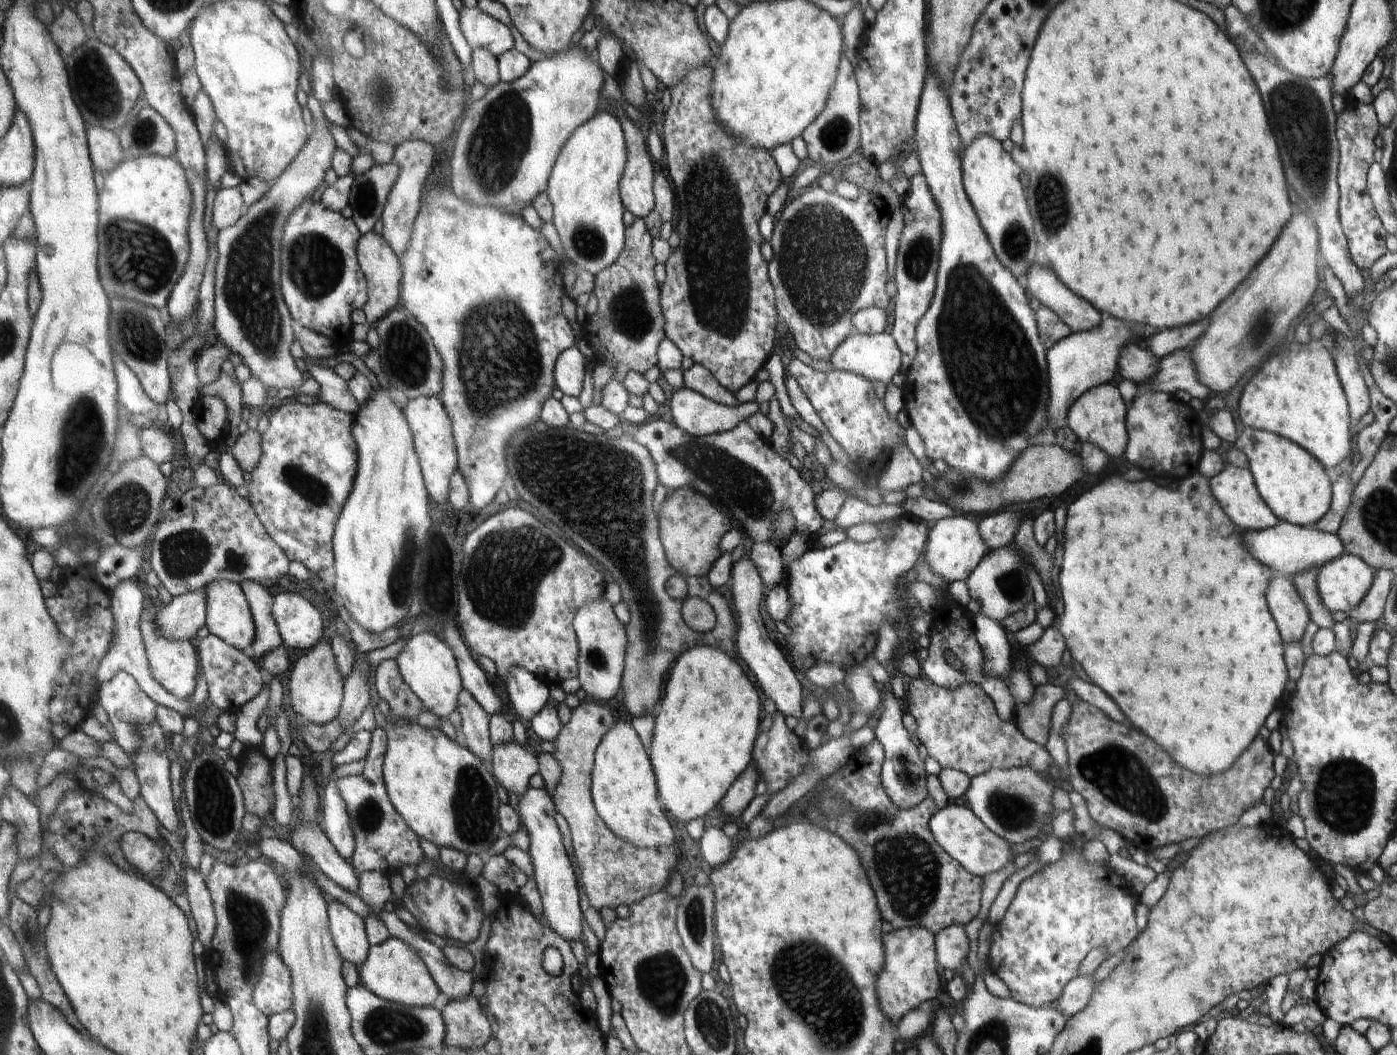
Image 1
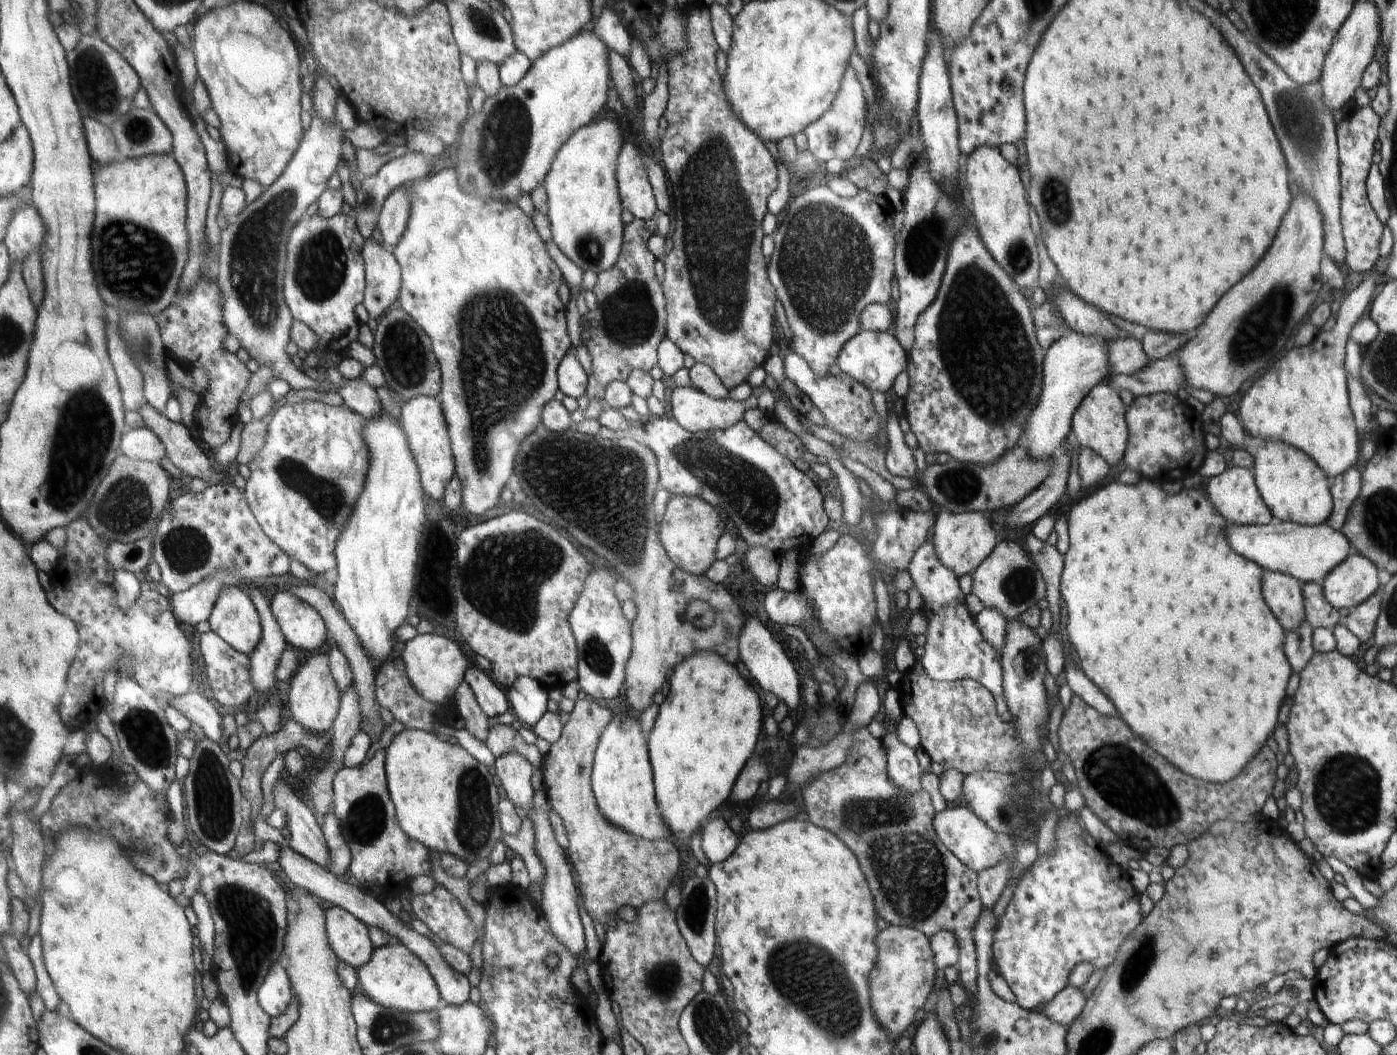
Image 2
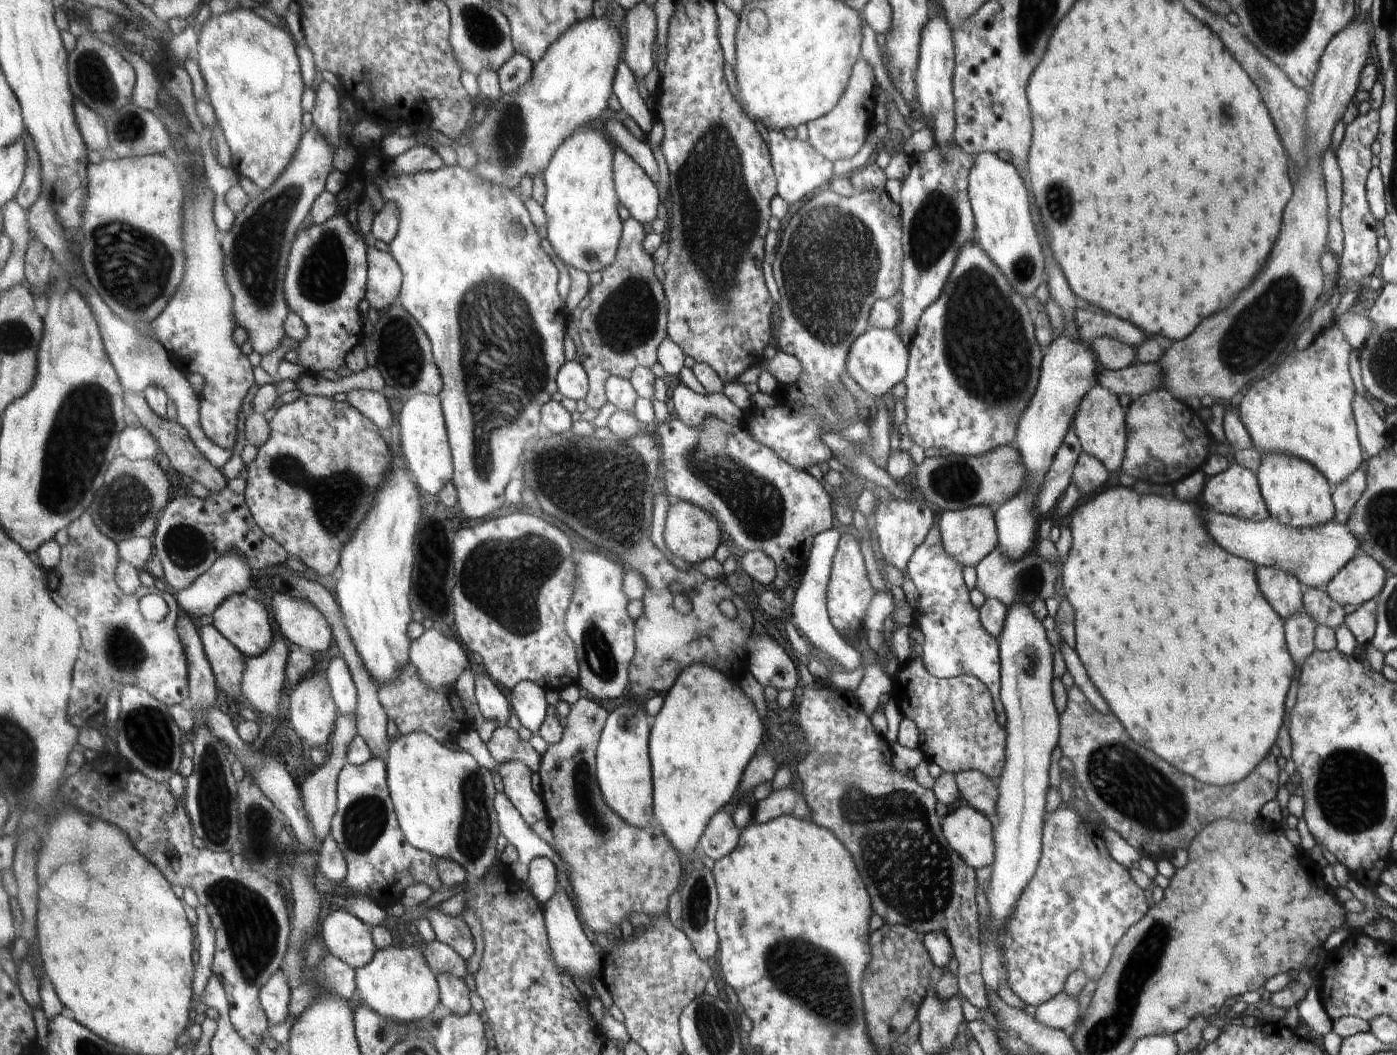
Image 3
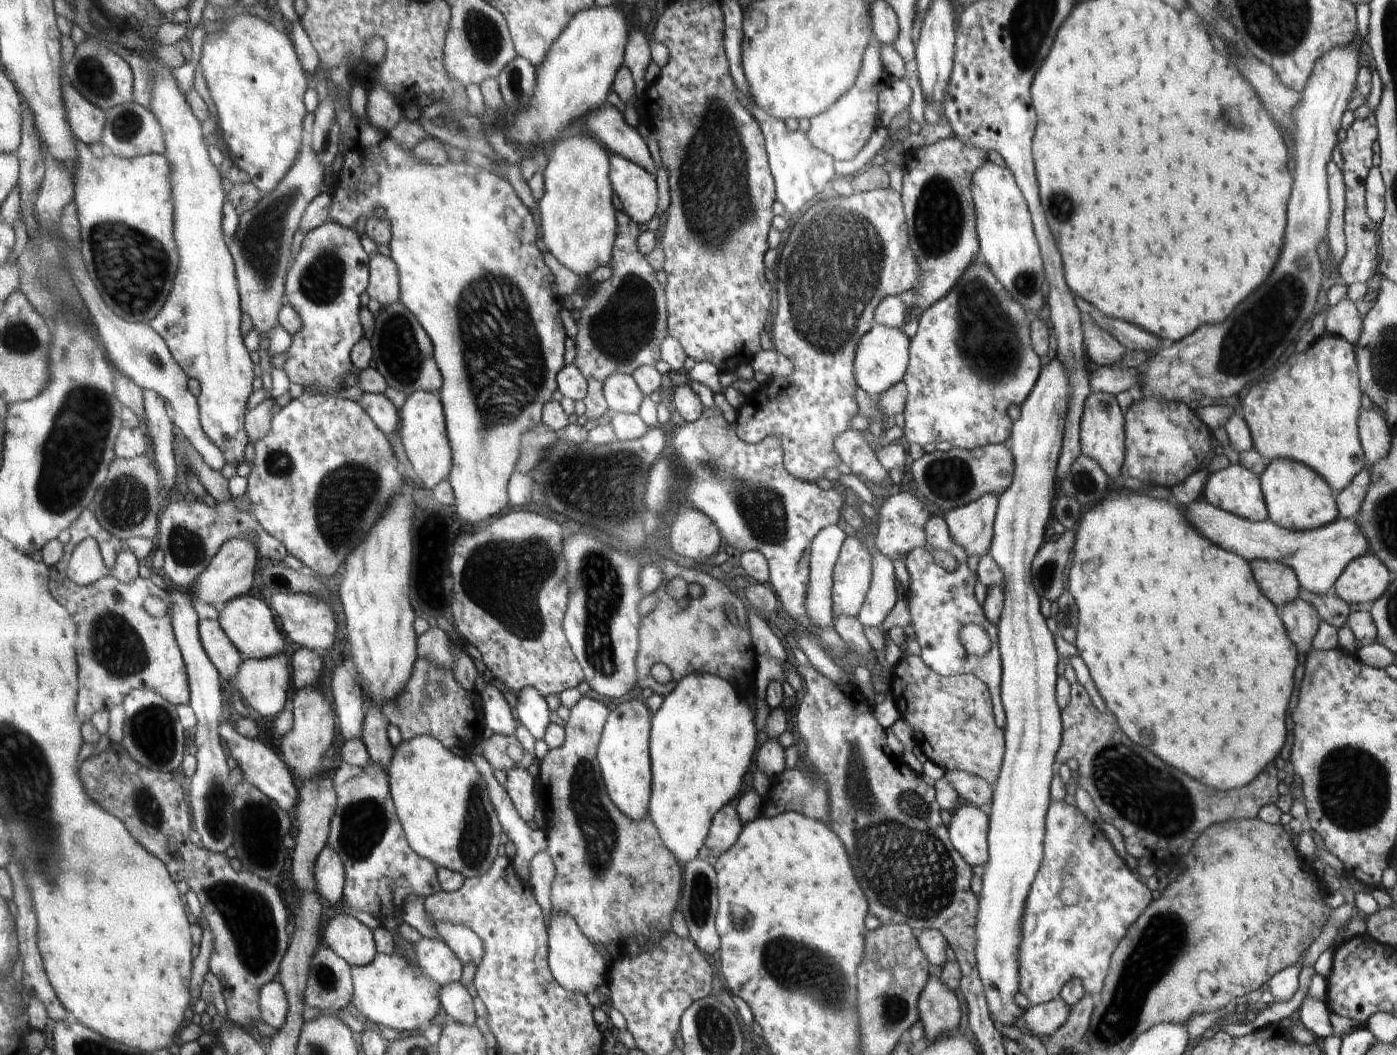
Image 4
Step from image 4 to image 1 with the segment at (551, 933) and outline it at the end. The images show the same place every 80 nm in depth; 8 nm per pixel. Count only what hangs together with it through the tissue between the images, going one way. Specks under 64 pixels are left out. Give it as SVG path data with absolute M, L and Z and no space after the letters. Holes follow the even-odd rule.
M530 788L526 794L522 794L518 800L518 812L528 834L530 834L530 859L534 869L534 880L538 885L544 916L550 922L554 931L568 942L580 938L580 926L582 926L582 912L580 912L580 894L578 894L578 882L574 876L574 870L568 862L566 850L562 846L562 834L554 820L554 804L546 789Z

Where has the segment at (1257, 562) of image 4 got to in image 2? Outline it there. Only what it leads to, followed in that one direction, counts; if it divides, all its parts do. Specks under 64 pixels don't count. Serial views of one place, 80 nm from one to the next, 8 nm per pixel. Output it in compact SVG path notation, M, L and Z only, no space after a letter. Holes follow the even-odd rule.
M1263 570L1262 594L1285 632L1306 622L1302 583L1293 576Z

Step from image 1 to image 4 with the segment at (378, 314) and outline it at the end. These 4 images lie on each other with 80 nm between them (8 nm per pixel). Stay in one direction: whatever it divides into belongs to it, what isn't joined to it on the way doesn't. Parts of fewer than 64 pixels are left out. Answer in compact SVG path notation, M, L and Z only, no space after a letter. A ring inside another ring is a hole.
M376 253L370 256L370 299L378 300L381 307L388 307L401 300L398 270L391 257Z

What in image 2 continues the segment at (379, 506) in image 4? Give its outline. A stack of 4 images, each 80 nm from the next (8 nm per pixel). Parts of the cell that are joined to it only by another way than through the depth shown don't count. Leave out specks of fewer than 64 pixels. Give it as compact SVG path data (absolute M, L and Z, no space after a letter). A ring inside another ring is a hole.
M306 401L298 404L279 403L279 408L274 412L272 420L267 424L267 433L265 436L265 448L250 461L248 468L250 469L250 477L245 482L244 498L251 508L252 514L256 517L258 524L262 527L264 534L277 544L288 556L290 560L296 559L301 562L312 574L323 574L326 570L334 570L336 568L336 559L334 554L336 541L340 540L346 524L348 524L348 516L354 506L354 502L360 492L362 492L362 484L364 484L364 476L368 470L368 451L365 445L365 430L368 426L367 420L357 411L352 410L345 404L340 406L332 406L317 401Z

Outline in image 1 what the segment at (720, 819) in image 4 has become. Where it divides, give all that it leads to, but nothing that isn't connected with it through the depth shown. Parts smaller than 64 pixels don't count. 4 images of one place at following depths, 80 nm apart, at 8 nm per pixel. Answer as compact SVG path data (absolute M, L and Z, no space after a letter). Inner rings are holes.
M711 826L705 828L699 850L702 853L702 858L712 868L721 866L732 858L733 844L733 839L724 834L722 827Z

